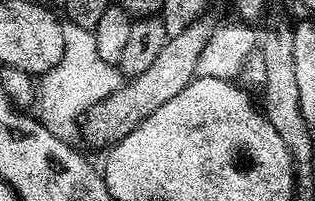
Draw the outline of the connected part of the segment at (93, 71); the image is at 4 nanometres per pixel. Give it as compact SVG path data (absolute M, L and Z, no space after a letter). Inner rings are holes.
M65 24L64 58L38 81L38 120L47 127L50 135L69 143L75 142L80 137L80 122L85 111L106 99L106 95L113 93L121 84L119 68L102 63L99 58L92 30Z

